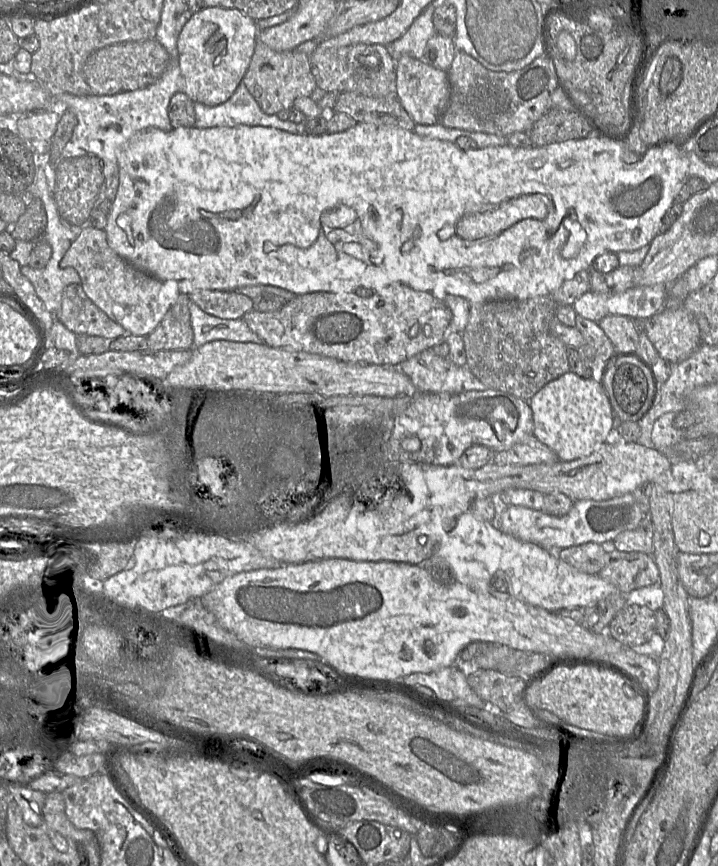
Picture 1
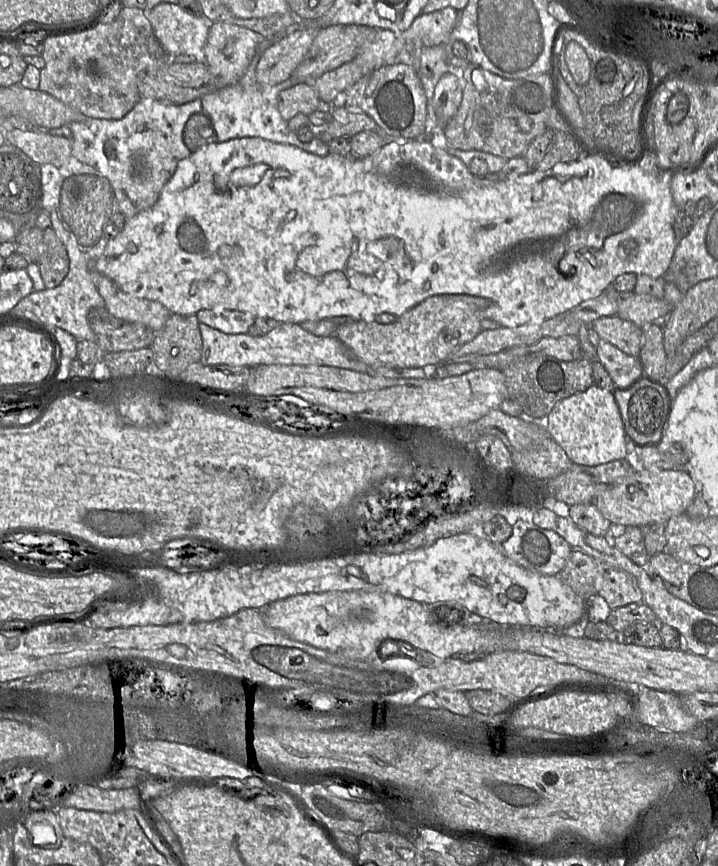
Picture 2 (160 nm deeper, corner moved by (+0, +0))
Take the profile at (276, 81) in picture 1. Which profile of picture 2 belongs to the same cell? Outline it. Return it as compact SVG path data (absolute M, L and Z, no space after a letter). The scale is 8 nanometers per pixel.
M297 82L280 92L278 110L283 120L288 122L299 113L311 115L319 100L312 82Z

